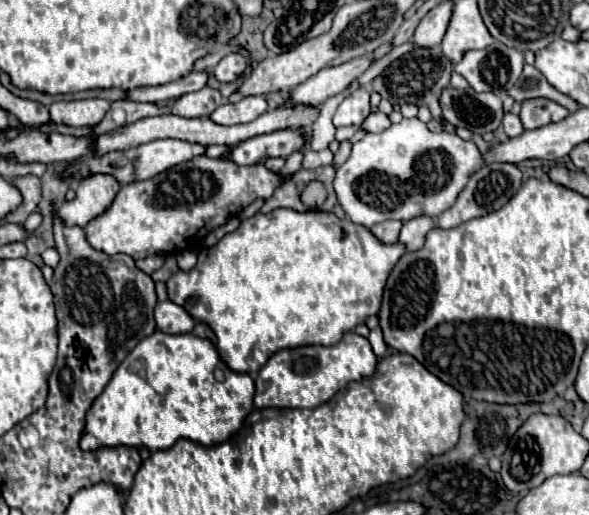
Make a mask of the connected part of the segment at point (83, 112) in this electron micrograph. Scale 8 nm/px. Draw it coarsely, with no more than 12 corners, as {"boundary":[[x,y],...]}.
{"boundary":[[101,98],[53,102],[51,120],[95,126],[109,110]]}

